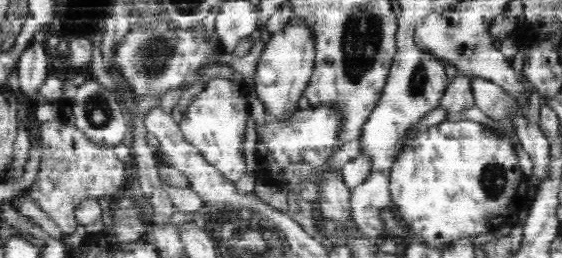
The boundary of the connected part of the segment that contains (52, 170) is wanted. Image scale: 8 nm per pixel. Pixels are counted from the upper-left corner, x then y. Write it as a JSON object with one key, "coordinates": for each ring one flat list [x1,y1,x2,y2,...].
{"coordinates":[[64,119,38,123,38,135,41,142,40,165,38,175,28,190,29,196,64,235,74,234,83,202,123,192,125,164,113,153,114,147,92,143,83,130]]}

